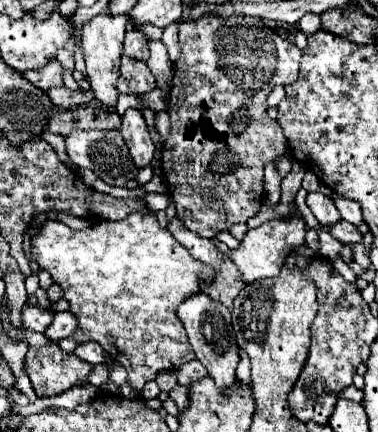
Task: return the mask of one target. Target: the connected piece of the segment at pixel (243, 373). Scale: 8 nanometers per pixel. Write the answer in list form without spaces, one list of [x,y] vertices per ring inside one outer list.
[[[240,350],[240,362],[238,362],[238,370],[236,370],[238,378],[248,382],[250,380],[250,358],[248,354],[244,354],[244,350]]]

